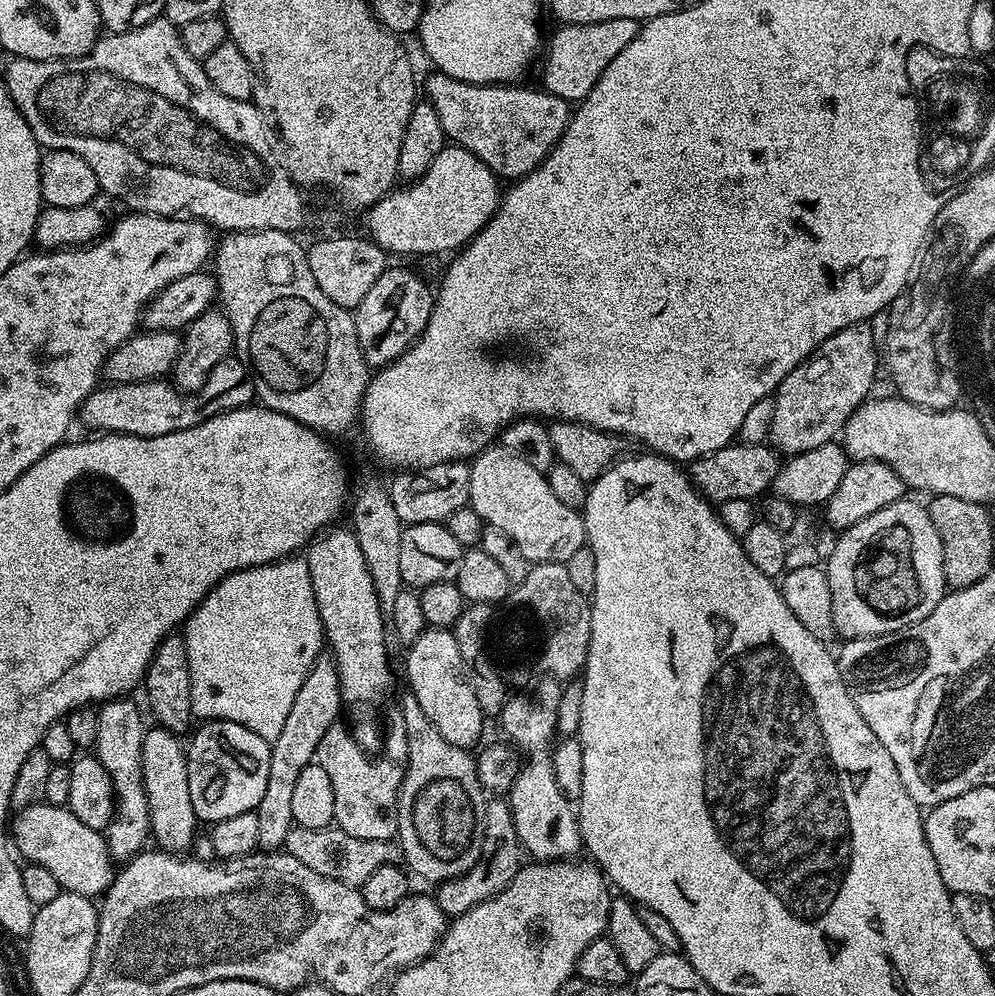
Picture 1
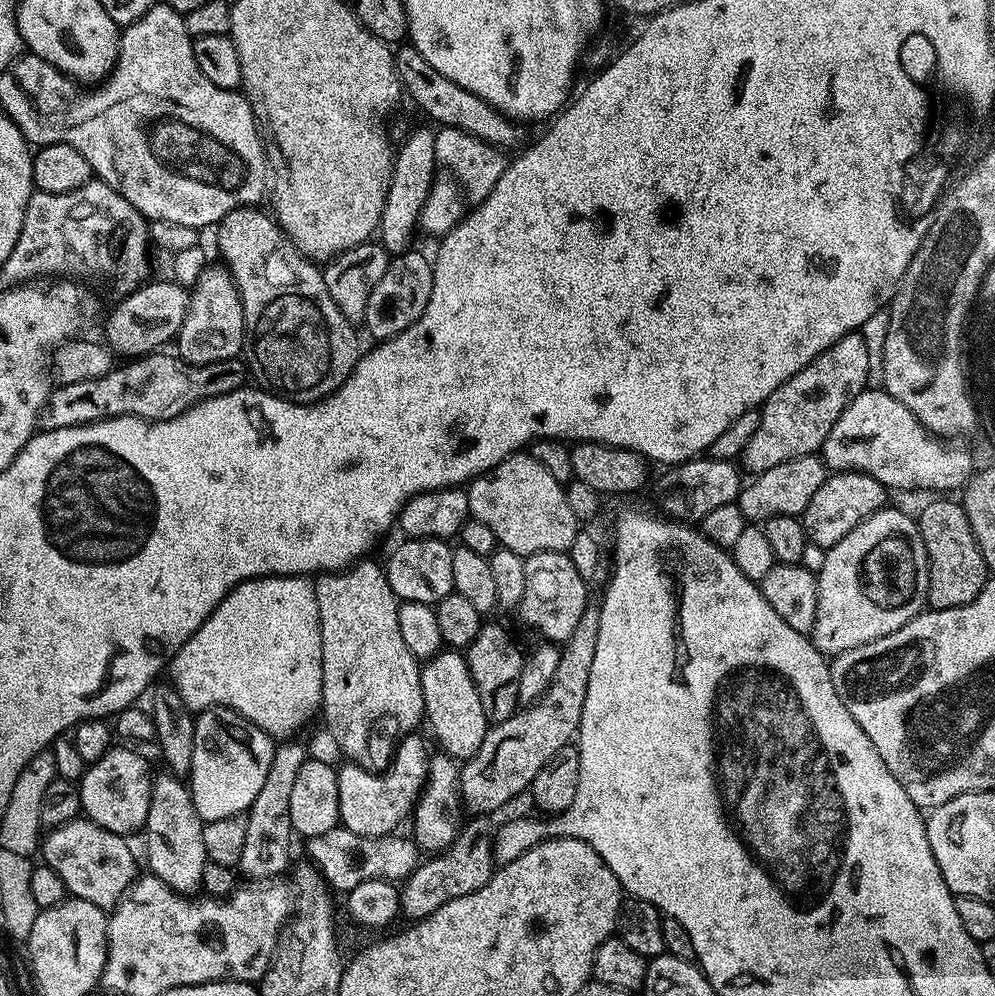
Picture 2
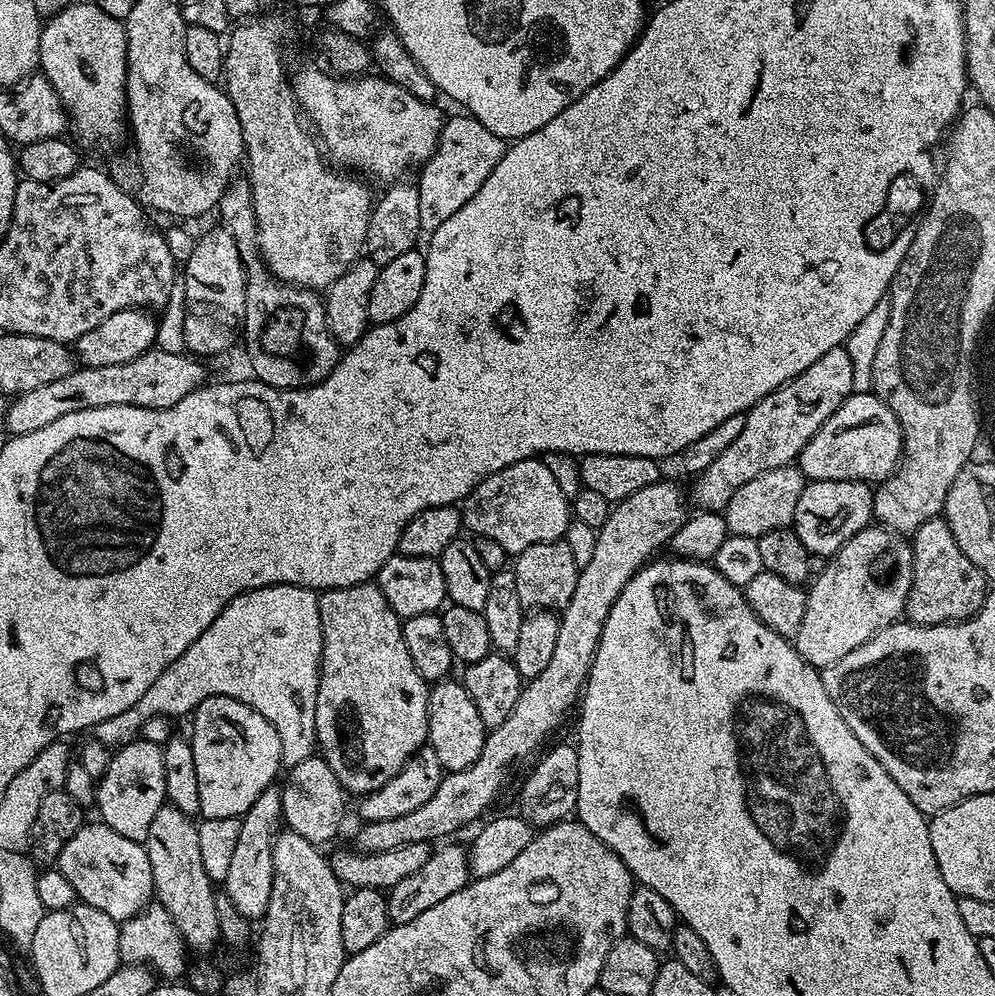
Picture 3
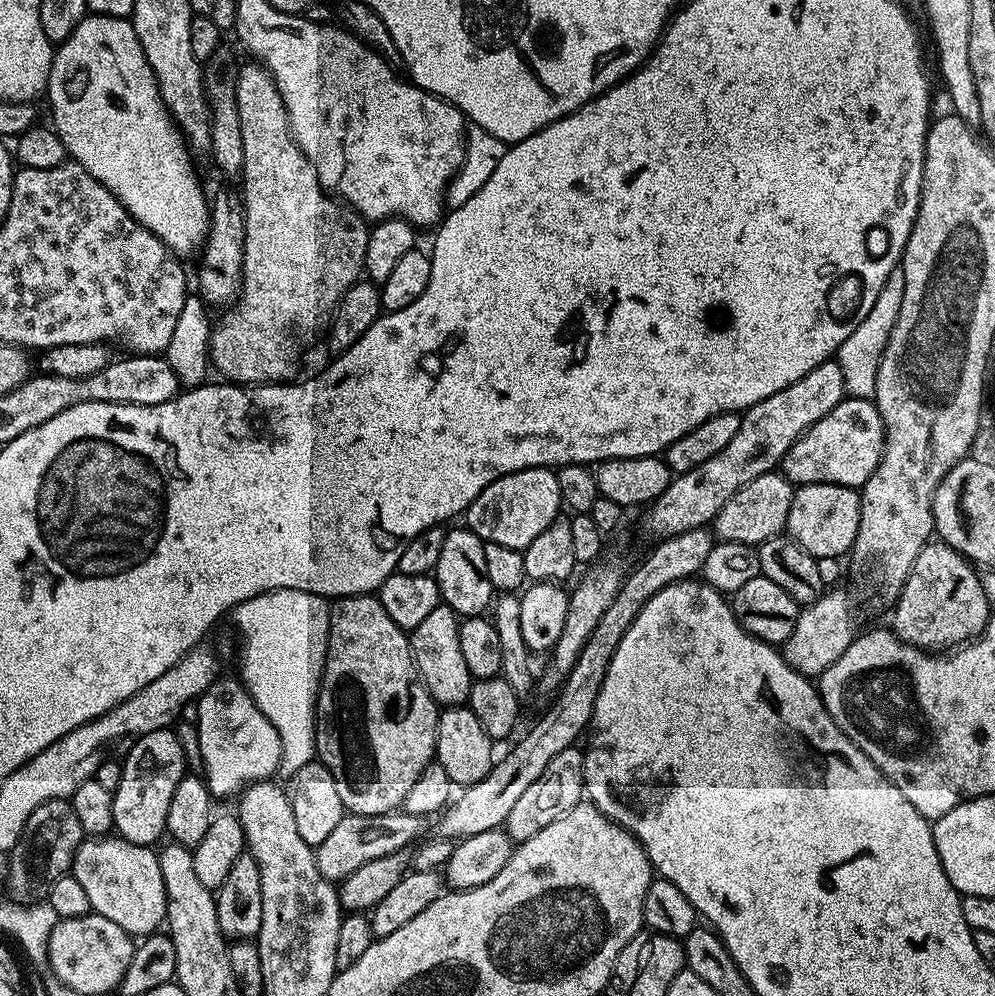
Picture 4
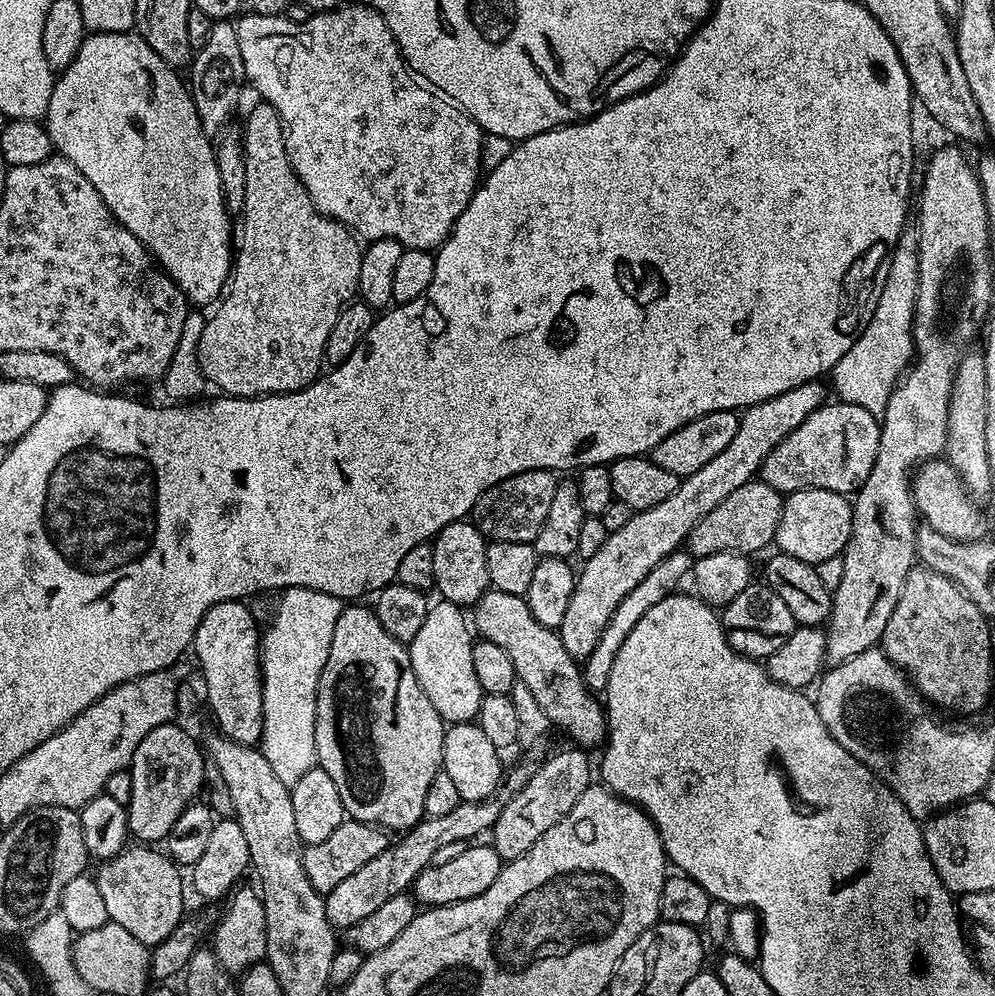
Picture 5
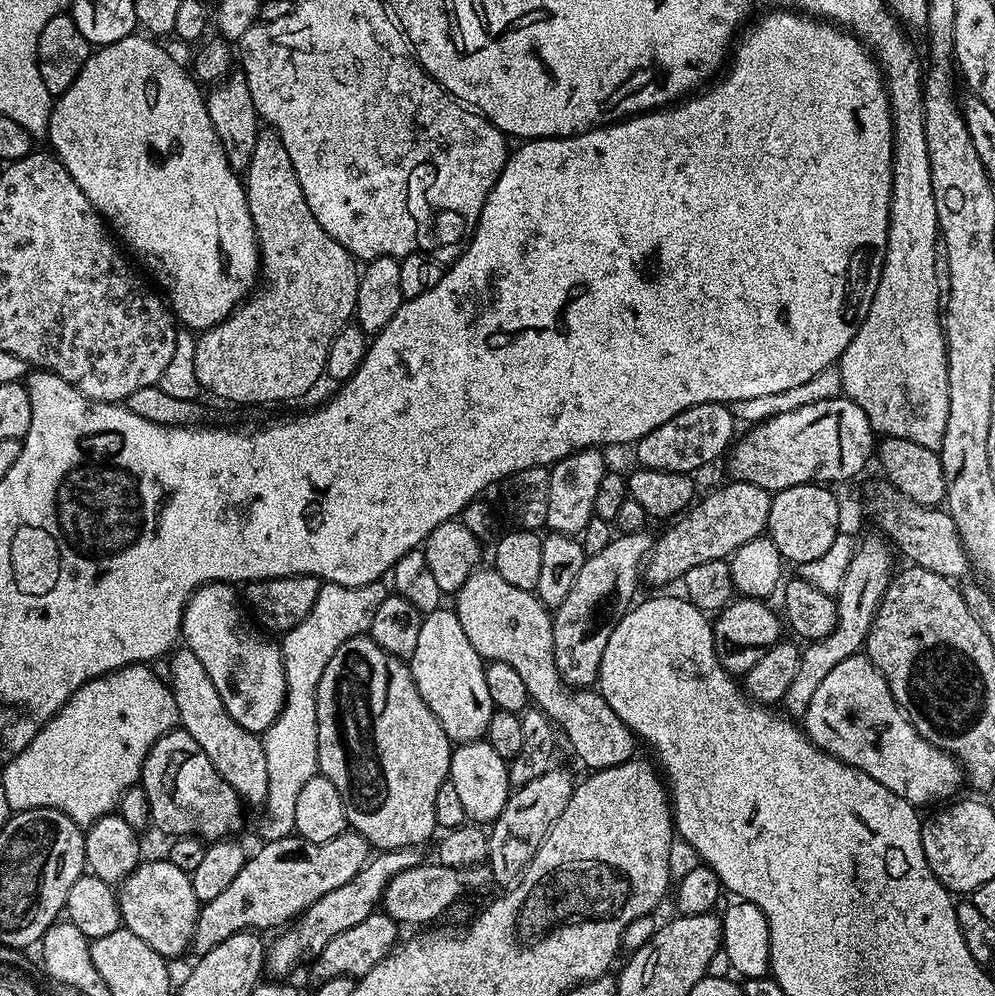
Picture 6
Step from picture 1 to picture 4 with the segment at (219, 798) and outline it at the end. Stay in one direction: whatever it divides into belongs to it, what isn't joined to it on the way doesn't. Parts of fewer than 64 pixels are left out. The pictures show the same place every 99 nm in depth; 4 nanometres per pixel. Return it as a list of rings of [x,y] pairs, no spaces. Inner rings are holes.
[[[217,678],[195,701],[196,748],[204,763],[202,775],[213,798],[239,797],[249,784],[277,775],[282,754],[278,730],[258,710],[254,698],[239,679]]]

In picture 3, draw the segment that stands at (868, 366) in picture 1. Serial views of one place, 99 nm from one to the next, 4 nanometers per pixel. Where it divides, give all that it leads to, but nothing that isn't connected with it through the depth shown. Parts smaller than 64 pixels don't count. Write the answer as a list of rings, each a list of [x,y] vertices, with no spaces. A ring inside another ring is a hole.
[[[847,347],[826,350],[818,362],[806,366],[790,382],[778,390],[766,394],[744,416],[744,429],[738,439],[722,453],[717,460],[710,462],[707,470],[699,473],[690,488],[690,500],[697,509],[705,512],[723,512],[734,498],[734,490],[746,486],[750,478],[766,474],[770,470],[789,467],[799,457],[800,452],[818,434],[818,430],[842,406],[847,396],[851,396],[854,382],[854,362],[850,362]]]

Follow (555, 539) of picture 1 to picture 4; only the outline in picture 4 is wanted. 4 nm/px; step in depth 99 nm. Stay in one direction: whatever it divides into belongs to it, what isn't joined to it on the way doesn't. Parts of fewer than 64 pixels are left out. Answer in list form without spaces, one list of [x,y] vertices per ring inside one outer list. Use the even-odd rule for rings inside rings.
[[[527,468],[506,474],[474,498],[466,513],[466,526],[485,544],[525,549],[561,515],[562,505],[558,494],[558,478],[551,468]]]

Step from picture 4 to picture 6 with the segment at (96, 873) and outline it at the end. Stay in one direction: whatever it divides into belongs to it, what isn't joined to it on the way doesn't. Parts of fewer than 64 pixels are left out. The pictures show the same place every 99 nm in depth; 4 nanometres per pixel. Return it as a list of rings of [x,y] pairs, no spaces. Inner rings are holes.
[[[166,858],[142,862],[119,885],[118,899],[123,927],[138,934],[158,955],[173,958],[189,951],[201,906],[189,873],[178,870]]]

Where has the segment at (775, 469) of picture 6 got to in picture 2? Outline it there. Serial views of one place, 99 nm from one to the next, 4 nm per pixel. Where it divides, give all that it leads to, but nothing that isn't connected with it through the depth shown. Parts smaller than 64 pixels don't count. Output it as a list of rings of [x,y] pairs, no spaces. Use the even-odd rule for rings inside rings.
[[[869,387],[867,390],[858,393],[849,400],[847,406],[844,407],[844,412],[838,418],[838,422],[834,422],[834,426],[830,430],[830,434],[826,434],[826,442],[822,449],[822,459],[832,472],[861,472],[862,474],[870,474],[870,478],[874,478],[878,482],[882,482],[885,488],[895,490],[901,488],[904,492],[912,492],[917,488],[920,492],[932,492],[928,494],[948,494],[951,488],[957,490],[963,489],[967,485],[970,477],[973,475],[974,467],[972,468],[972,456],[968,452],[963,452],[960,448],[951,448],[951,443],[945,442],[941,437],[931,433],[923,424],[916,418],[915,412],[906,410],[906,406],[902,406],[902,402],[898,402],[890,395],[889,392],[881,390],[879,387]]]

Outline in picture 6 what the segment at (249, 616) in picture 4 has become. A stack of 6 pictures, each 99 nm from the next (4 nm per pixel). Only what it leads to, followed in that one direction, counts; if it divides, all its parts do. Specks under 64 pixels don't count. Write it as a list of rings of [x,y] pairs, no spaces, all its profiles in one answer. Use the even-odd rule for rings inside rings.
[[[327,582],[321,583],[320,593],[306,618],[298,622],[282,636],[282,651],[284,654],[284,674],[286,676],[286,698],[284,699],[284,709],[278,714],[278,718],[270,729],[271,740],[265,743],[264,753],[266,754],[266,774],[268,775],[268,798],[266,809],[272,821],[260,832],[260,840],[267,842],[286,838],[293,835],[296,823],[294,822],[294,806],[298,802],[298,790],[310,782],[318,774],[320,763],[318,762],[318,722],[316,721],[316,691],[318,682],[322,678],[322,670],[326,670],[326,662],[334,658],[334,650],[342,646],[350,638],[367,633],[374,622],[373,611],[376,611],[376,599],[368,596],[343,596],[338,594],[335,584]]]

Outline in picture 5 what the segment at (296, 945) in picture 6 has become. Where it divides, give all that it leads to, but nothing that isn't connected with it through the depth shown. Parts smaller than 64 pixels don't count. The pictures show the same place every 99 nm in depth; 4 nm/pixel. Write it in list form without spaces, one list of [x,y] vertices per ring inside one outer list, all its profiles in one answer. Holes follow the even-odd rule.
[[[496,798],[486,800],[470,800],[454,806],[450,814],[442,814],[442,818],[429,816],[420,821],[415,828],[408,829],[399,837],[397,842],[389,843],[378,858],[370,858],[362,870],[354,870],[346,882],[338,882],[334,890],[330,890],[324,896],[324,905],[326,906],[326,918],[331,922],[333,928],[337,930],[346,930],[362,918],[369,914],[374,914],[382,902],[390,898],[407,893],[412,887],[412,883],[426,870],[432,863],[434,854],[441,846],[450,846],[450,842],[472,842],[480,836],[487,833],[498,818],[501,801]]]

